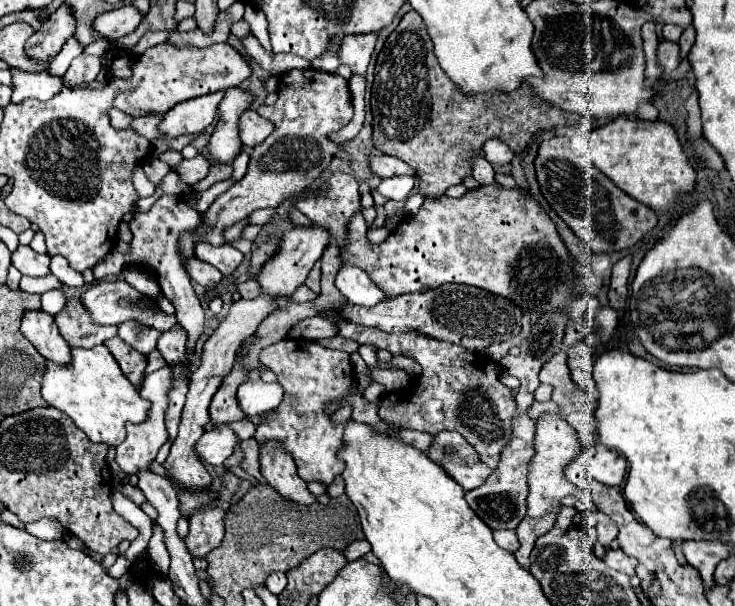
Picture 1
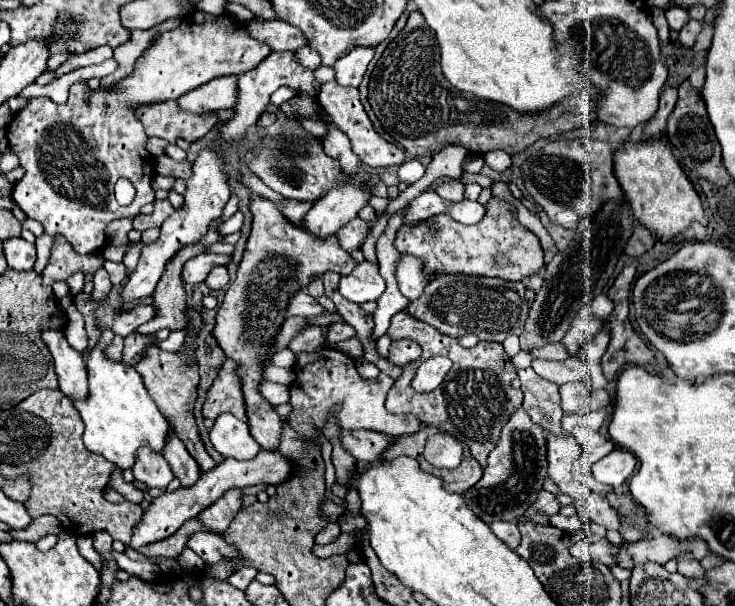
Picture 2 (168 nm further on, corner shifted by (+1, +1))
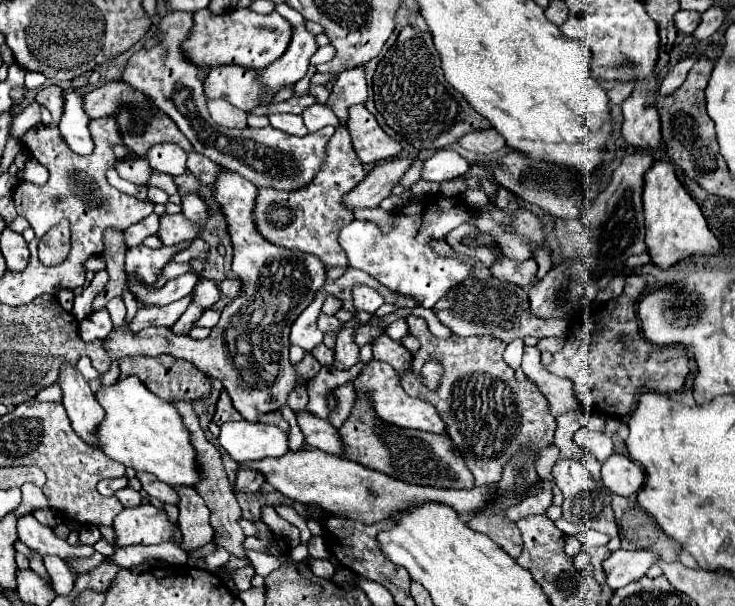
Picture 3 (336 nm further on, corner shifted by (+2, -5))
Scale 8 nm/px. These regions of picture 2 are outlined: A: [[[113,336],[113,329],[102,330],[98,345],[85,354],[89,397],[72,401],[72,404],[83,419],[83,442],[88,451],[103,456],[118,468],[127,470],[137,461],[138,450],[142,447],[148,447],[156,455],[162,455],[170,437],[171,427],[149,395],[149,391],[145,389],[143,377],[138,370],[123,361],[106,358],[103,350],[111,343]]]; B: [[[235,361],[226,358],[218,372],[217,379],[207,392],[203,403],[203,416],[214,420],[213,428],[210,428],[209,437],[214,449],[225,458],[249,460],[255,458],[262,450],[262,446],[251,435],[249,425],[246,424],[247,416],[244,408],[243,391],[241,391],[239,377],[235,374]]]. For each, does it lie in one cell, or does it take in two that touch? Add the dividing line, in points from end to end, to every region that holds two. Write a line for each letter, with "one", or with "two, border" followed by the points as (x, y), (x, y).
A: one
B: two, border (214, 420), (220, 414), (230, 412), (245, 422)

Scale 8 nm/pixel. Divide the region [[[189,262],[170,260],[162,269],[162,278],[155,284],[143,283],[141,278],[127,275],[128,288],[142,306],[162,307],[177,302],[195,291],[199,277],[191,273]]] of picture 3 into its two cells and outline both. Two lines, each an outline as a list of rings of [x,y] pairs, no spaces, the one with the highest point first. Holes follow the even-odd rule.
[[[170,260],[169,262],[167,262],[167,264],[165,264],[164,268],[162,269],[161,273],[162,273],[162,278],[157,279],[157,281],[155,282],[155,284],[146,284],[143,283],[144,287],[146,287],[147,289],[152,289],[152,290],[158,290],[159,288],[161,288],[162,286],[164,286],[164,284],[168,281],[168,280],[172,280],[174,278],[178,278],[178,276],[182,276],[182,274],[187,274],[190,270],[190,261],[189,262],[174,262],[173,260]]]
[[[189,271],[178,278],[168,280],[164,286],[158,290],[150,290],[144,287],[141,278],[134,275],[127,275],[128,288],[142,306],[151,305],[153,307],[162,307],[171,302],[177,302],[195,291],[199,277]]]

